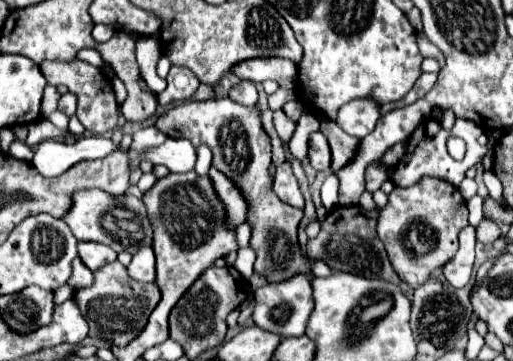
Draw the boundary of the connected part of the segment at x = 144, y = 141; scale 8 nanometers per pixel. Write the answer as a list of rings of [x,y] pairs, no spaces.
[[[153,126],[143,128],[143,130],[139,130],[139,132],[133,134],[133,144],[131,144],[131,148],[129,148],[129,160],[131,160],[131,168],[133,168],[133,172],[131,172],[131,182],[133,182],[133,184],[137,184],[137,180],[141,178],[139,154],[141,154],[145,148],[163,144],[165,140],[167,140],[167,136],[165,136],[161,130],[153,128]]]

